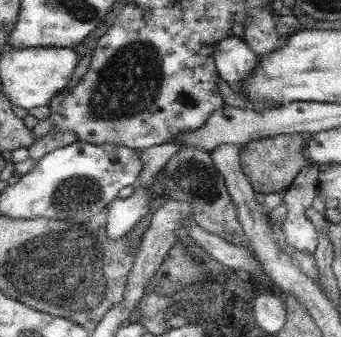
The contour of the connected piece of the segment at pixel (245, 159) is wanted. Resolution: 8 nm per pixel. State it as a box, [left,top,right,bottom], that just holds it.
[239,133,311,196]

